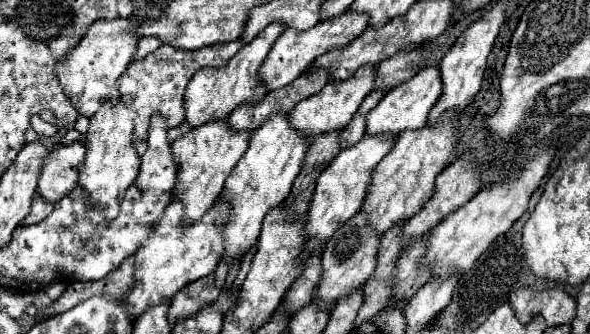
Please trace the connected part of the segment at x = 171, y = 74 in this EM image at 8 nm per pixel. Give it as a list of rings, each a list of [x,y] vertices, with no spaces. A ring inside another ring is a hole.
[[[231,41],[231,43],[217,43],[209,45],[197,51],[177,51],[177,55],[169,53],[169,45],[161,45],[155,53],[147,55],[143,61],[135,61],[129,65],[129,69],[119,77],[119,91],[121,91],[121,101],[131,107],[137,117],[135,117],[135,139],[145,141],[147,139],[147,129],[149,129],[149,119],[151,115],[159,113],[165,121],[167,127],[179,127],[185,121],[185,111],[183,111],[183,93],[191,77],[203,69],[203,67],[223,67],[229,63],[229,59],[243,47],[241,41]]]

